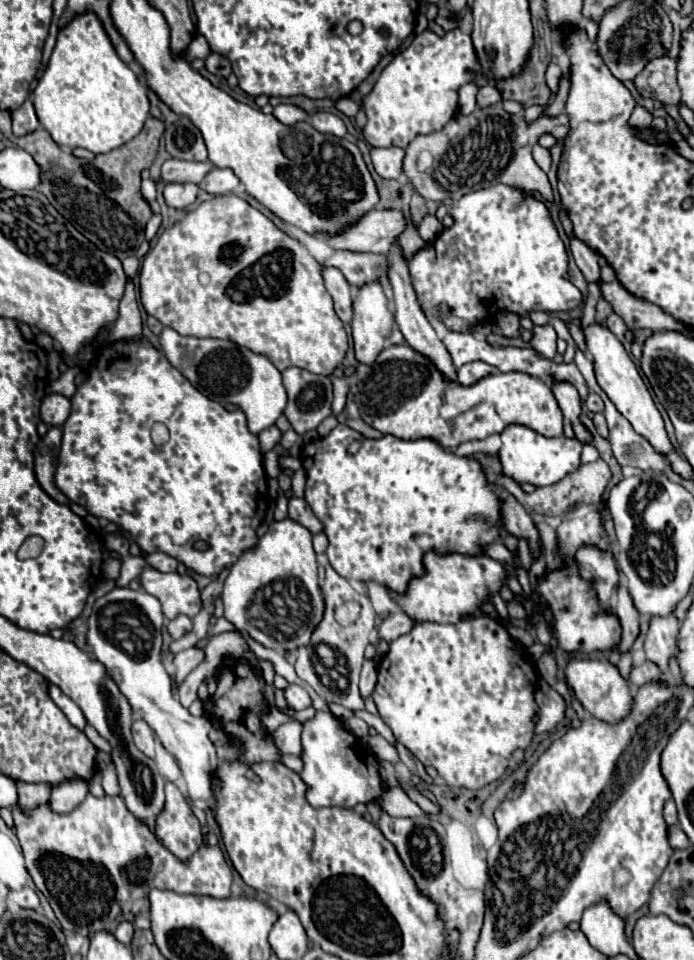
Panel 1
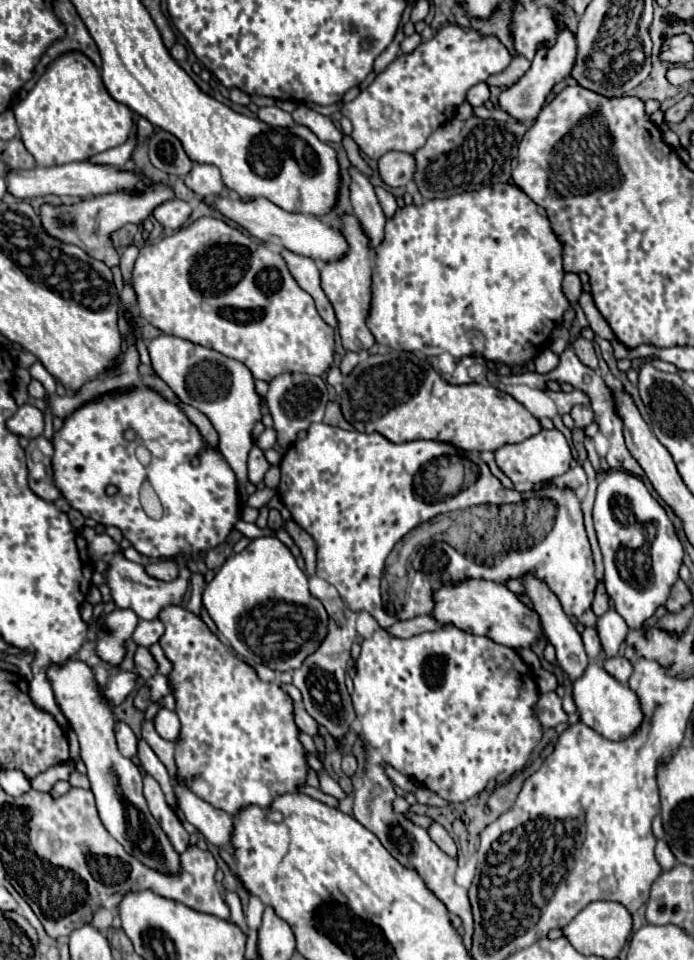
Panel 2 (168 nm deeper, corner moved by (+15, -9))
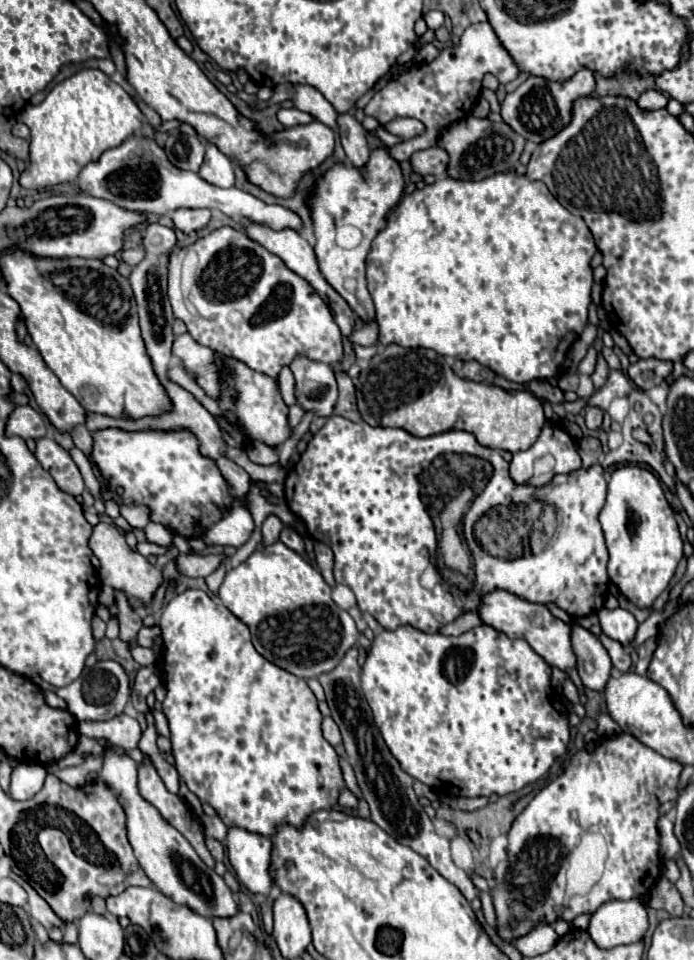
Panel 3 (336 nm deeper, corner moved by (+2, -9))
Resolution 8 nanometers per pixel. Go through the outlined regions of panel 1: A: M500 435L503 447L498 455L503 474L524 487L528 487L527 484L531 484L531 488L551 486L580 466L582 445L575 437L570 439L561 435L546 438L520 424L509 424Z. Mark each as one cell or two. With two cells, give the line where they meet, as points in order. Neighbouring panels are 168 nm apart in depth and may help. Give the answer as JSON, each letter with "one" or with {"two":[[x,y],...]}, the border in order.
{"A":"one"}

